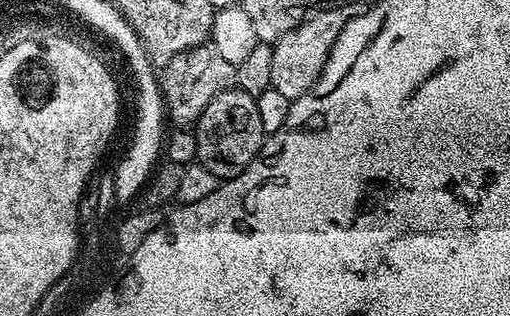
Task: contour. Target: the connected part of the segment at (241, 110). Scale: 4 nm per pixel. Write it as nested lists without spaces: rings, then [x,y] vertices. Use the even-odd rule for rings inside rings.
[[[236,86],[226,92],[215,94],[215,98],[207,102],[207,110],[203,110],[195,131],[197,133],[196,163],[211,170],[211,174],[215,174],[221,182],[240,174],[261,153],[261,145],[267,139],[263,122],[259,118],[257,97],[247,94]]]

